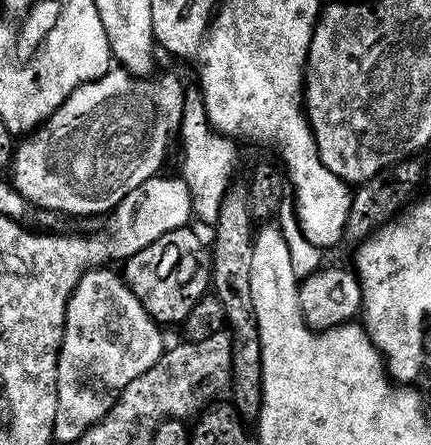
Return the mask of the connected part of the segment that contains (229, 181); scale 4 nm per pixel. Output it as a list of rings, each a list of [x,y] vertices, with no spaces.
[[[189,87],[185,94],[185,108],[182,115],[182,131],[180,133],[180,144],[182,140],[182,179],[189,186],[190,193],[193,196],[195,217],[200,221],[208,221],[212,214],[216,214],[222,208],[222,200],[227,196],[227,191],[234,183],[236,176],[236,148],[237,143],[230,137],[220,135],[211,126],[210,119],[207,116],[207,106],[203,100],[201,89]]]

